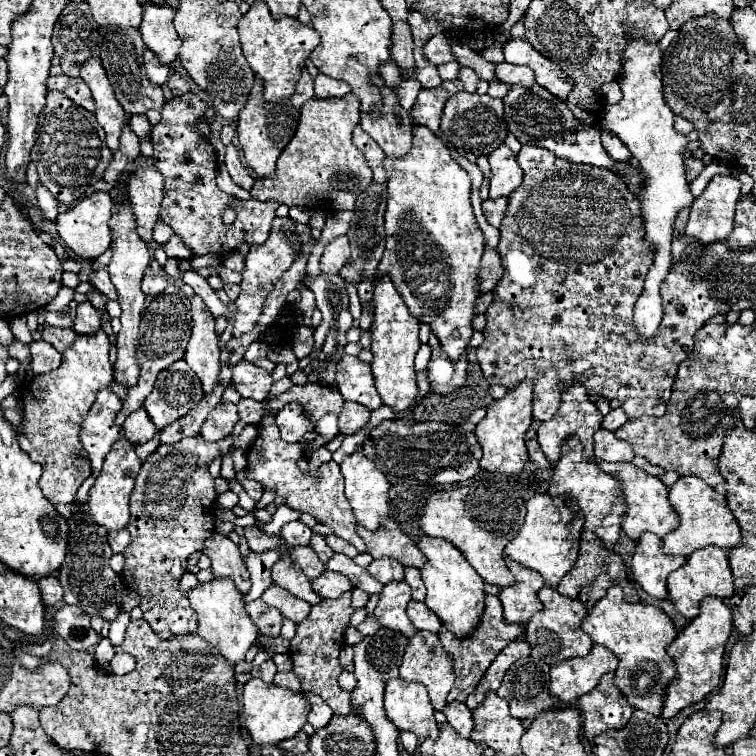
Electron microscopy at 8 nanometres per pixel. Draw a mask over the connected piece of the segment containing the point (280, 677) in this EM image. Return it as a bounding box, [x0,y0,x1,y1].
[274,672,302,690]

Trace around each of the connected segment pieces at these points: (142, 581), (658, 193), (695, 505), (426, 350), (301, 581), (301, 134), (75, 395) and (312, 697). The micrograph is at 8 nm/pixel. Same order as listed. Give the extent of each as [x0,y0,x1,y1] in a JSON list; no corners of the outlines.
[[122,436,234,638],[602,36,694,338],[662,476,742,556],[416,344,432,370],[272,554,322,604],[250,92,372,212],[18,328,114,504],[304,694,332,730]]

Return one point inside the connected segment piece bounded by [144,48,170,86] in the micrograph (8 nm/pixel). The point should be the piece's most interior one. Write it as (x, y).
(157, 72)

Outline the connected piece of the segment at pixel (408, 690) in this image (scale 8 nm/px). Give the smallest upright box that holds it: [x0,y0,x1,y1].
[384,678,440,738]

